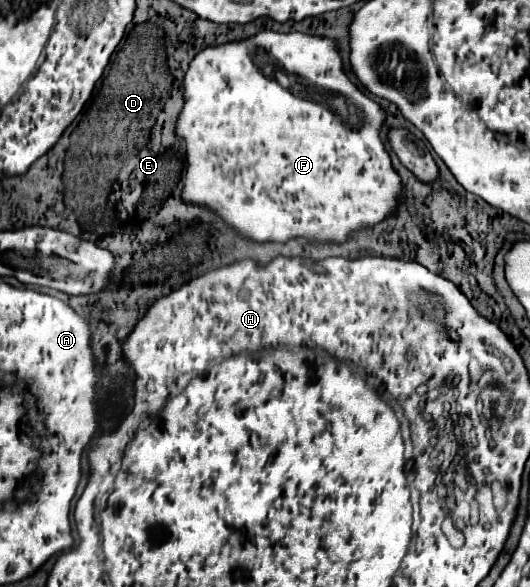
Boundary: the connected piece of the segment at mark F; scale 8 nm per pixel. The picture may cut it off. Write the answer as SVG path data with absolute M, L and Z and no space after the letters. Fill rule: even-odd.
M260 30L254 38L248 38L244 42L232 42L232 44L222 44L222 46L214 46L214 48L204 48L190 62L190 68L184 76L184 98L186 98L186 104L184 104L184 110L176 124L176 134L186 138L186 144L188 144L186 188L184 188L182 198L192 204L212 206L236 232L244 234L246 238L250 238L254 242L268 242L268 240L288 242L290 238L304 236L314 242L328 242L328 240L330 242L346 242L352 232L372 228L374 222L378 224L382 218L386 218L388 214L394 212L396 198L400 192L400 176L394 172L394 168L390 164L390 156L380 138L380 126L386 118L386 112L376 102L368 100L356 88L356 84L342 72L342 60L340 60L334 40L308 36L308 34L300 34L300 32L278 34L272 30Z

